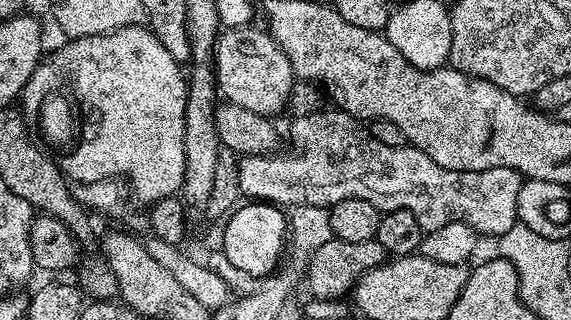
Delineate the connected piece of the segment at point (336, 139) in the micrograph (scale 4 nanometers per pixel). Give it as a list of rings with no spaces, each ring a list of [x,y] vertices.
[[[324,106],[319,111],[310,114],[302,114],[295,117],[291,121],[292,124],[292,149],[289,152],[277,150],[267,156],[245,156],[240,160],[241,164],[236,168],[236,184],[245,192],[245,197],[251,198],[256,202],[267,202],[277,206],[314,206],[315,208],[329,209],[338,202],[346,202],[346,198],[362,198],[362,202],[370,202],[370,206],[380,209],[381,213],[393,212],[394,210],[410,210],[410,214],[414,214],[414,218],[418,218],[418,226],[423,228],[425,232],[433,232],[442,226],[446,226],[446,222],[466,222],[466,226],[470,226],[481,237],[492,236],[499,238],[502,234],[506,234],[506,230],[510,230],[517,224],[516,211],[518,210],[518,190],[522,183],[522,177],[519,172],[510,170],[509,168],[495,168],[494,170],[478,170],[477,172],[459,172],[458,170],[446,170],[446,166],[438,166],[438,162],[434,162],[434,158],[430,158],[426,154],[422,154],[422,150],[411,146],[395,148],[394,146],[386,146],[382,142],[378,142],[378,138],[372,136],[371,131],[355,116],[341,112],[335,106]]]

